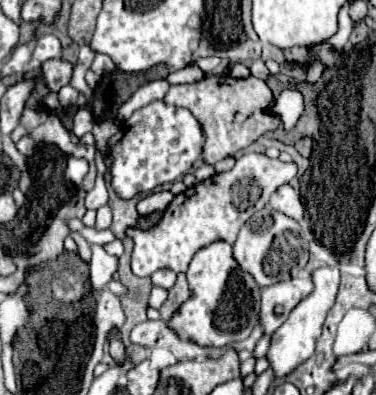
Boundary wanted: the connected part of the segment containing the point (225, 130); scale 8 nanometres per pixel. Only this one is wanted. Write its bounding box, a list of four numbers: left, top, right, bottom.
[163,76,281,166]

